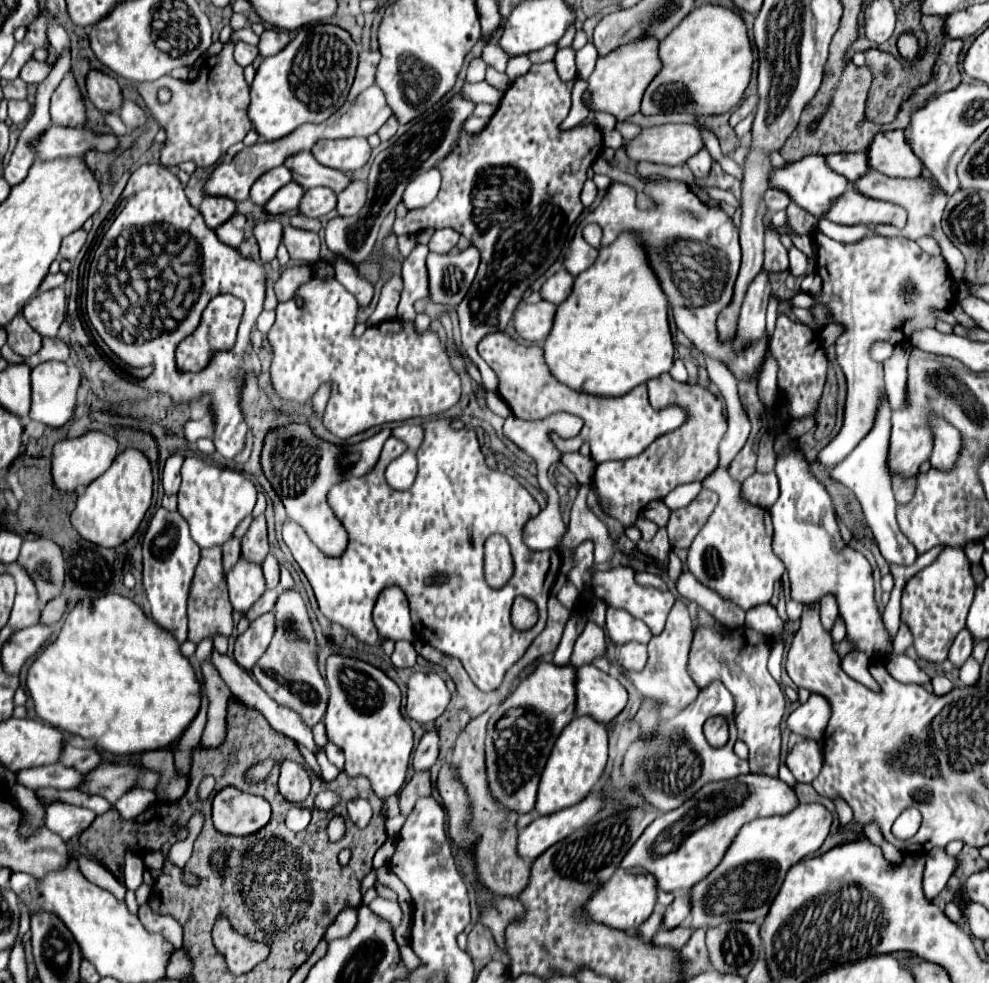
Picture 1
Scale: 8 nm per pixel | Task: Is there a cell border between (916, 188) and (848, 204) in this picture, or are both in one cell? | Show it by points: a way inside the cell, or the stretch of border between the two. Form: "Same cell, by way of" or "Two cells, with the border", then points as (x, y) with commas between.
Two cells, with the border (854, 185), (863, 195), (868, 195), (873, 199), (890, 201), (903, 207), (907, 214), (907, 220), (906, 225), (899, 230)

